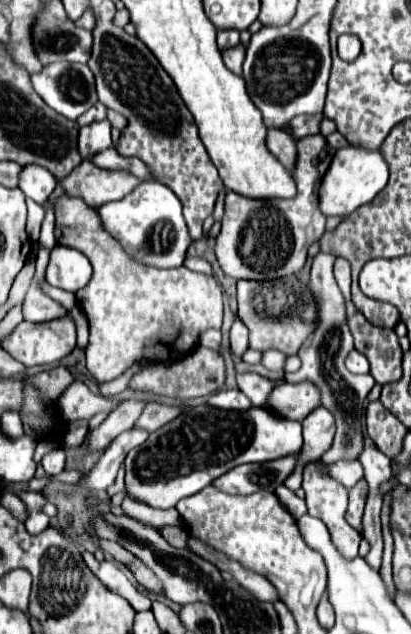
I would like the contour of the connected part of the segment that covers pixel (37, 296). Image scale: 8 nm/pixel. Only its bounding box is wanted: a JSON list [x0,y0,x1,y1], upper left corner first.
[23,246,65,322]

